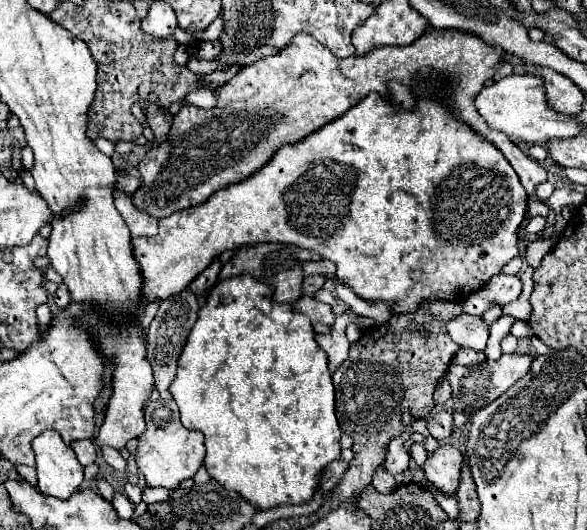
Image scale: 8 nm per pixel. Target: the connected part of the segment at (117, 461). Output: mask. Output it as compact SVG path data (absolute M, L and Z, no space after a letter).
M106 446L102 448L102 453L105 461L108 463L109 460L109 465L114 469L119 471L126 470L126 460L121 456L119 450Z

